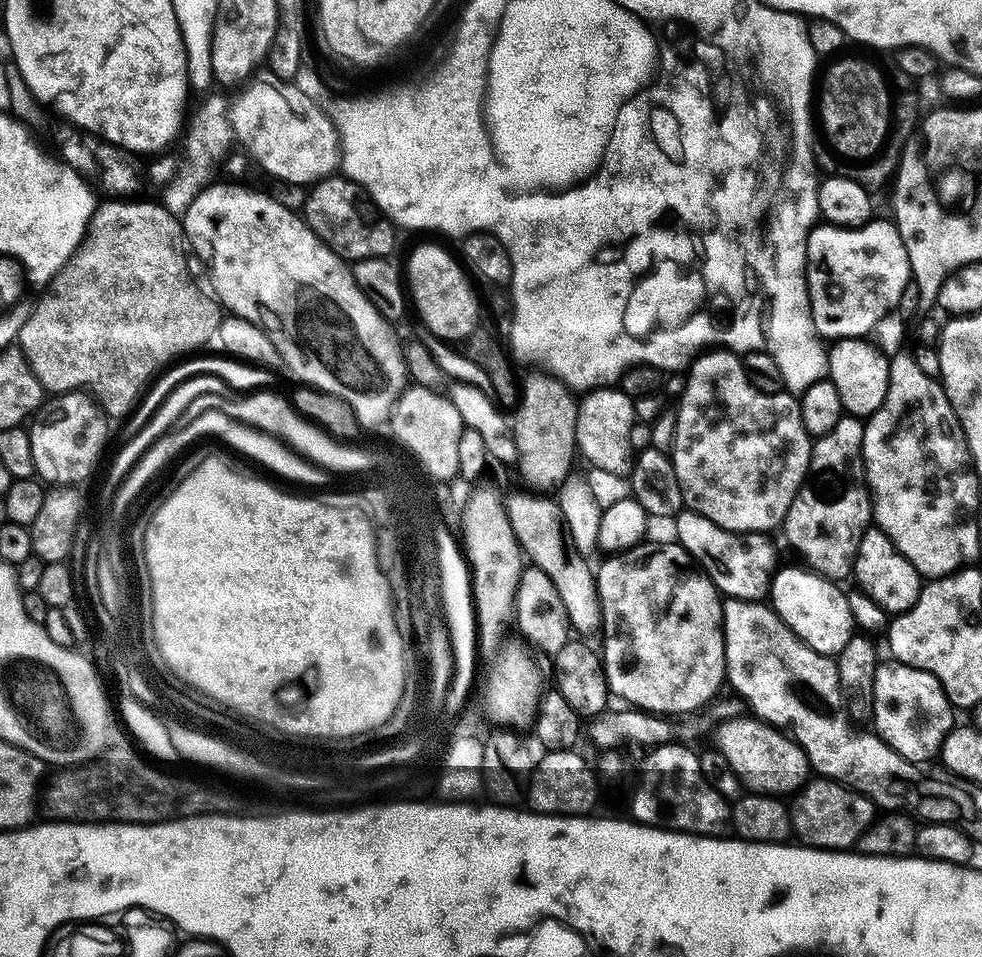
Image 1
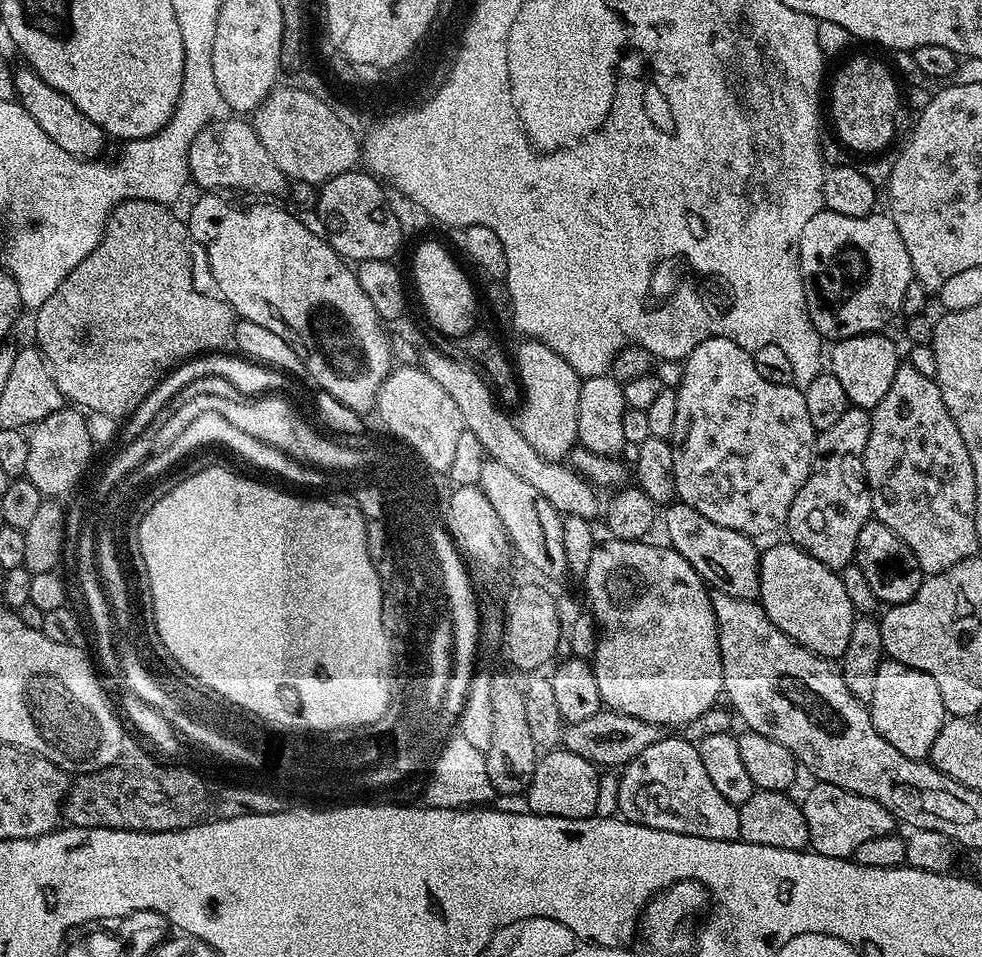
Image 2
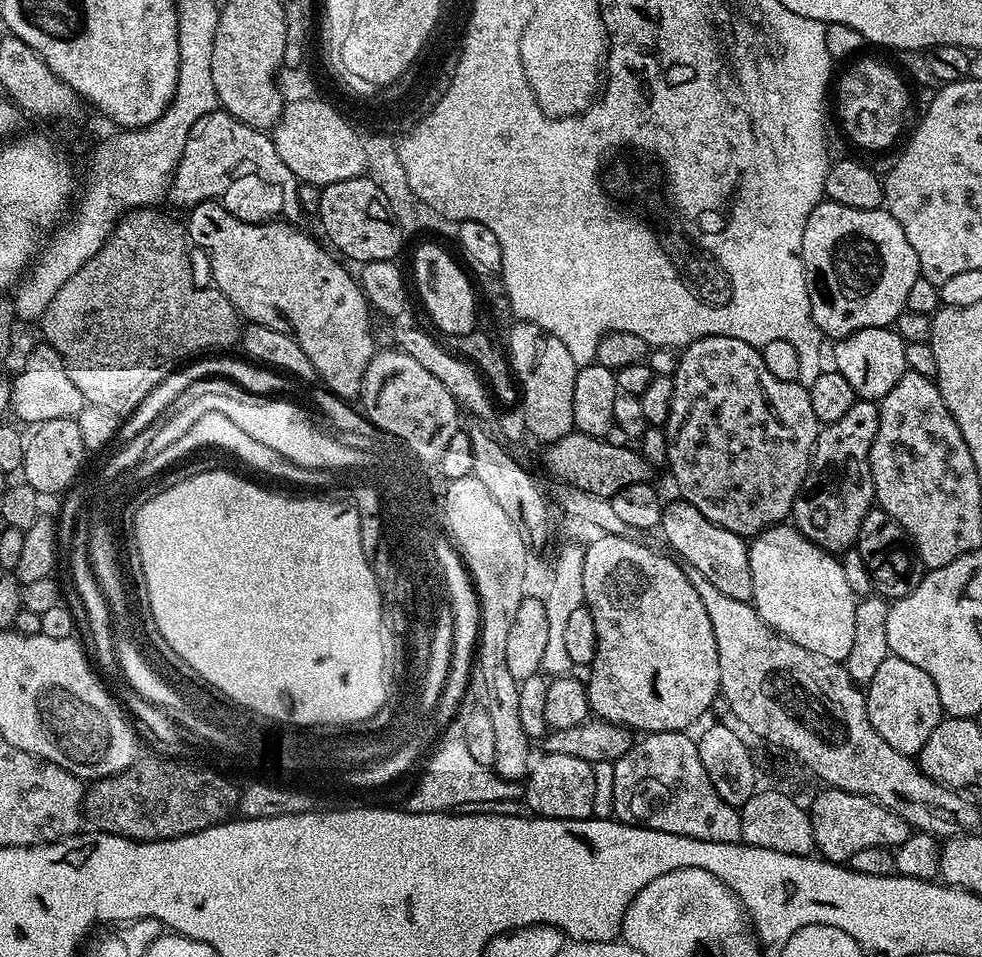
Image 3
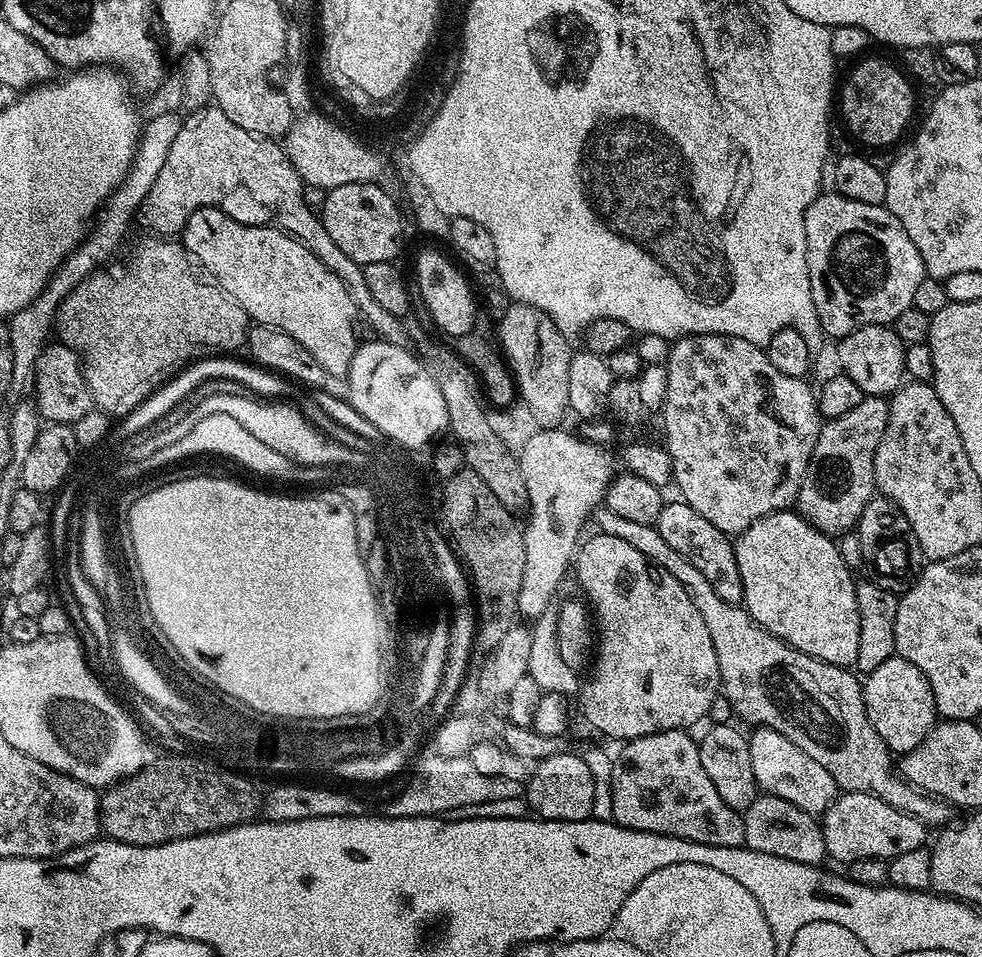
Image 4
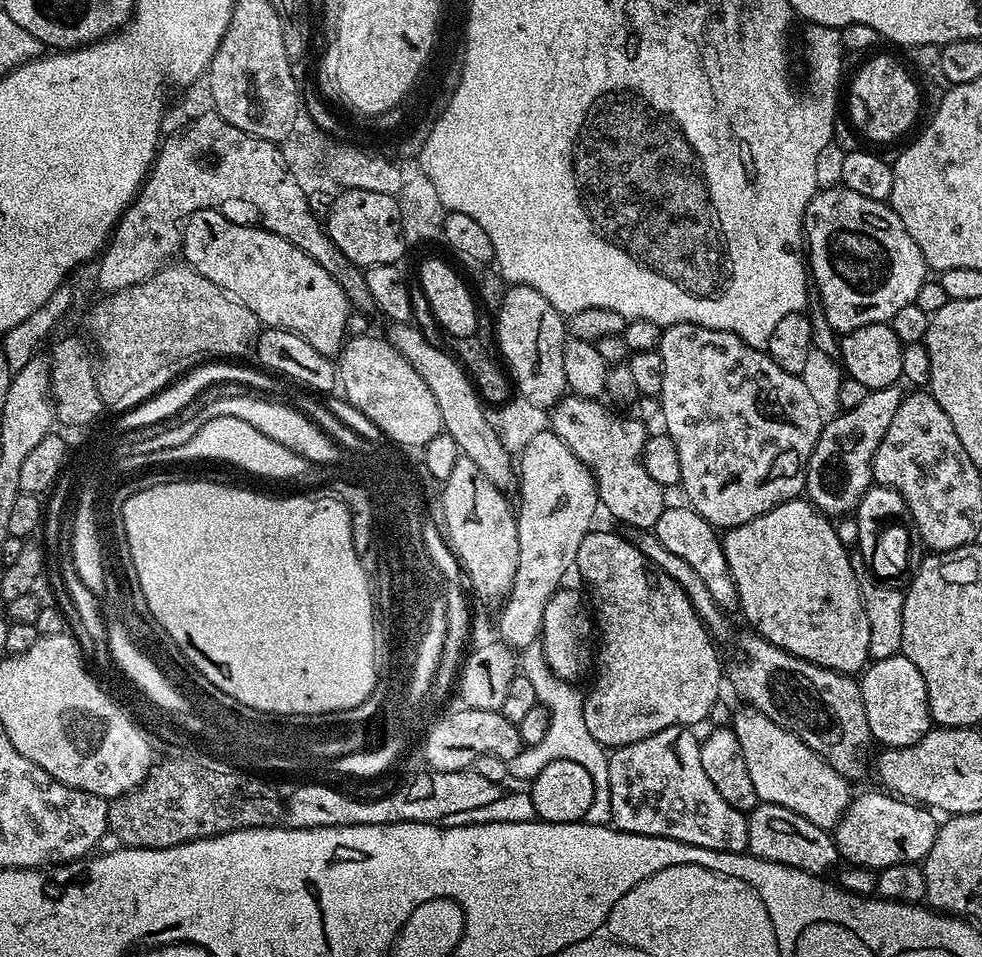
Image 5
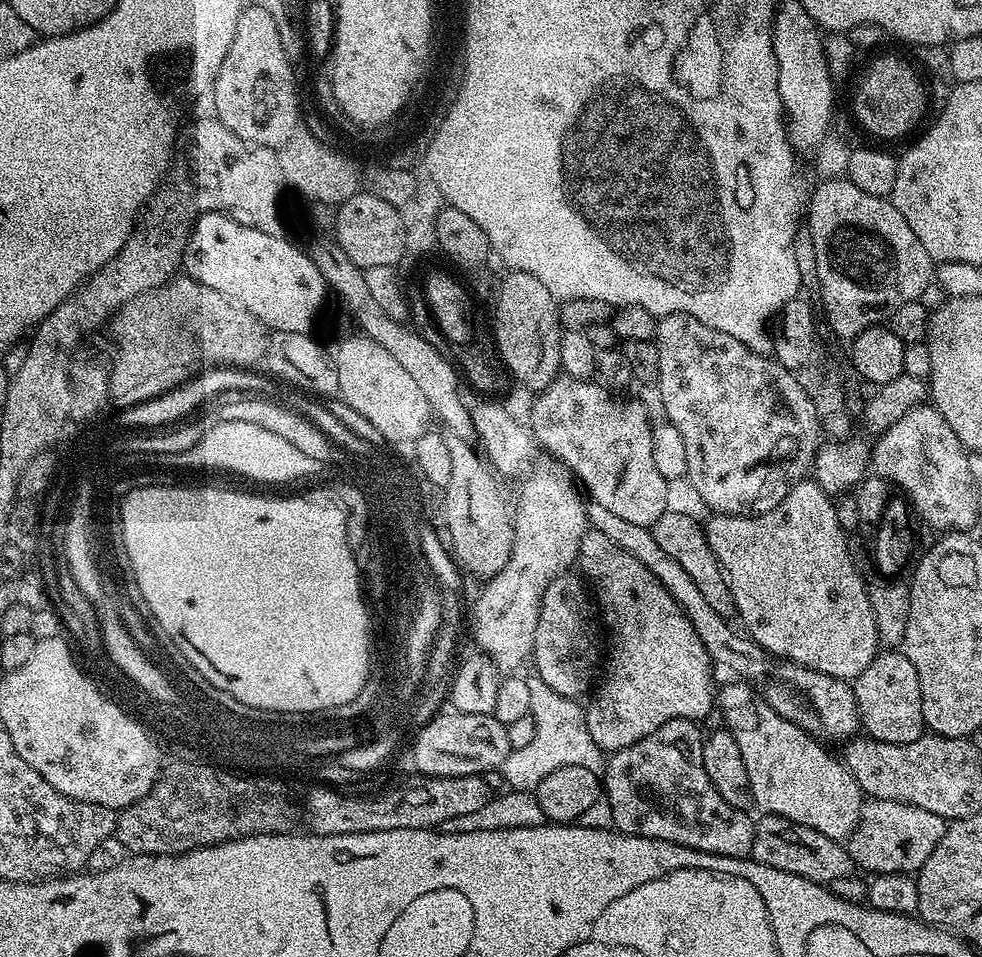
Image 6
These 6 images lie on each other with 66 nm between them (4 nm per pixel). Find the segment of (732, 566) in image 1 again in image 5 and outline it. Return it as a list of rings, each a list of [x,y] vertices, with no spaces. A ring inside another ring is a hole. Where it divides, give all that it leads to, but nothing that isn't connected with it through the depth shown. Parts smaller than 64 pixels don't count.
[[[691,506],[683,507],[665,507],[662,518],[658,518],[654,529],[658,542],[662,542],[662,546],[666,546],[670,554],[678,554],[682,562],[687,562],[692,567],[694,574],[702,578],[706,590],[710,590],[710,598],[714,598],[721,610],[726,614],[732,614],[732,611],[735,613],[740,607],[740,599],[734,586],[734,578],[730,574],[730,566],[726,562],[721,533],[713,528],[710,522],[706,522],[706,518],[699,516]]]

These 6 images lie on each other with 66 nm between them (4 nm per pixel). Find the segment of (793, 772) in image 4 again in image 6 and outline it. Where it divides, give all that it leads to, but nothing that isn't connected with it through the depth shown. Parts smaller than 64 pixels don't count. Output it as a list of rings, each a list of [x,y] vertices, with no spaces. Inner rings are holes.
[[[734,682],[736,684],[728,684],[724,689],[718,692],[718,711],[724,716],[724,728],[734,738],[734,742],[738,742],[738,751],[742,753],[742,762],[746,762],[746,774],[750,774],[750,790],[752,791],[752,799],[755,807],[761,813],[769,816],[781,816],[788,818],[790,822],[798,822],[802,826],[810,826],[810,830],[818,830],[818,834],[826,834],[826,838],[831,840],[847,841],[852,835],[852,831],[856,828],[856,823],[860,817],[860,809],[862,807],[862,793],[860,787],[854,782],[854,778],[849,774],[848,769],[844,767],[839,759],[836,760],[827,752],[825,745],[817,740],[806,730],[802,730],[798,726],[794,726],[794,722],[790,722],[786,718],[782,718],[782,714],[778,714],[768,705],[767,699],[763,695],[760,696],[755,692],[753,685],[748,682]]]

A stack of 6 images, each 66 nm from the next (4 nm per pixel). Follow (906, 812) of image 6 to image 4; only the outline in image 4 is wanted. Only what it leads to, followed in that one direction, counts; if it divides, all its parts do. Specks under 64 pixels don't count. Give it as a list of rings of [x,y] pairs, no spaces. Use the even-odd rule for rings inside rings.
[[[840,792],[822,814],[820,829],[827,855],[831,859],[833,856],[840,866],[847,866],[858,858],[890,861],[898,858],[898,854],[923,848],[926,844],[926,825],[923,822],[902,810],[894,810],[894,806],[886,806],[882,798],[861,792]]]

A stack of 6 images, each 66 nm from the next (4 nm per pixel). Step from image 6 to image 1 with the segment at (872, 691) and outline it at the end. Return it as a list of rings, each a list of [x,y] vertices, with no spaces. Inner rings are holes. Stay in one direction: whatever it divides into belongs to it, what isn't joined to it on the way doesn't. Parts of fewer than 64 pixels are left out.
[[[877,663],[876,673],[872,676],[874,694],[870,716],[876,719],[874,731],[895,752],[902,754],[902,758],[914,765],[923,765],[923,760],[935,761],[944,739],[957,723],[954,706],[948,701],[943,686],[934,674],[921,668],[911,668],[909,664],[887,663]]]

